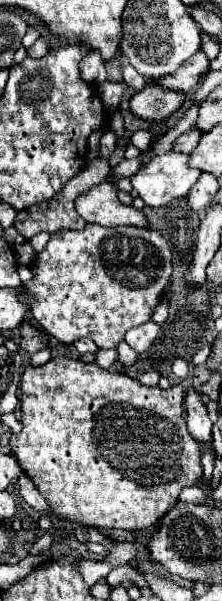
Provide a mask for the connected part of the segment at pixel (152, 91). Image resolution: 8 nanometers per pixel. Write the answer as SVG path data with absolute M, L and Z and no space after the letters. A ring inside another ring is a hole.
M151 83L131 97L131 111L141 119L163 123L171 113L179 109L181 103L183 103L183 93L167 91Z

